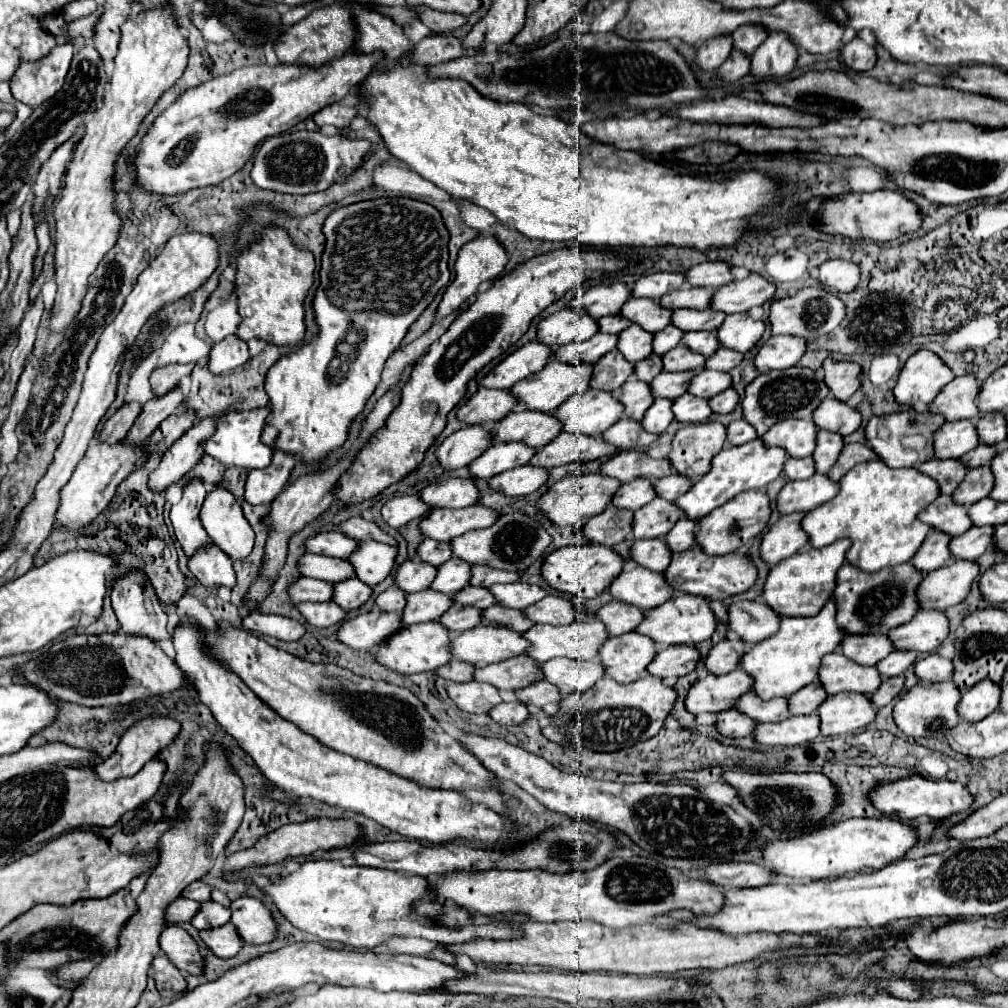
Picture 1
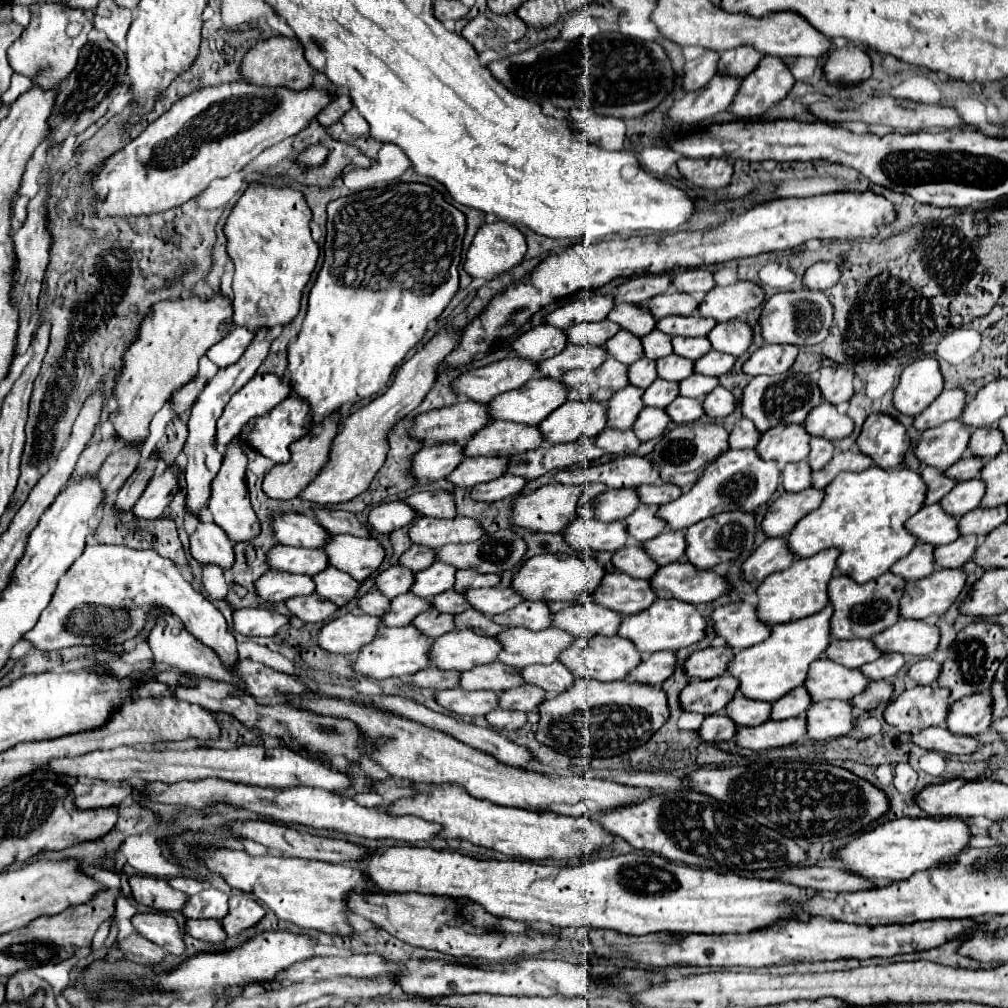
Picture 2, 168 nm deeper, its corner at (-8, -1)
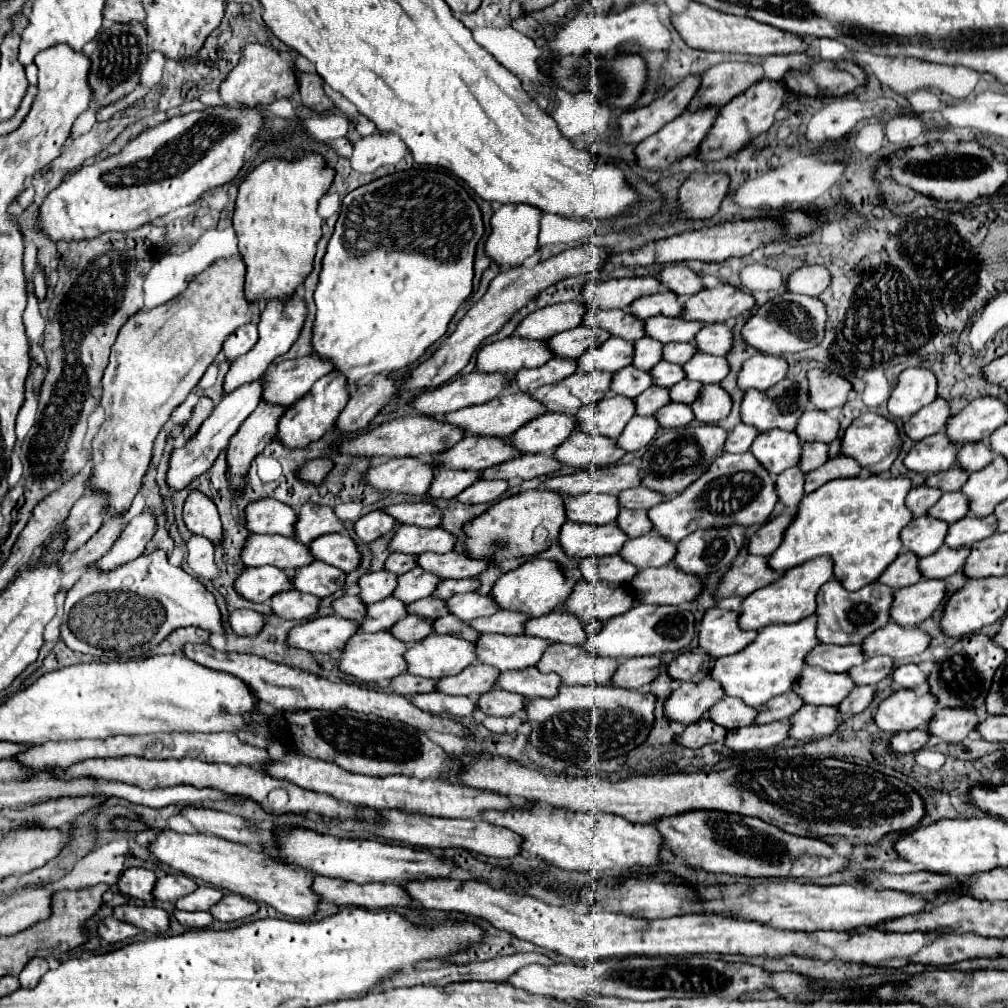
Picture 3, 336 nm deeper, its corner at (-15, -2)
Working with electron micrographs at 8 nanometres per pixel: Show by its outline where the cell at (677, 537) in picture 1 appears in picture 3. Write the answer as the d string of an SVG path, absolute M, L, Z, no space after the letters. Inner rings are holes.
M650 532L646 536L628 540L620 550L620 556L638 566L640 570L650 566L666 566L676 556L676 544L660 538L660 534L656 532Z

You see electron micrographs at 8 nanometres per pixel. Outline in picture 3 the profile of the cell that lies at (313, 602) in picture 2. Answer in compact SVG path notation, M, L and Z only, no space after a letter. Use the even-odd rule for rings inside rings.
M298 590L282 592L272 598L272 610L276 616L286 620L306 620L314 616L320 608L320 598L312 594L304 594Z

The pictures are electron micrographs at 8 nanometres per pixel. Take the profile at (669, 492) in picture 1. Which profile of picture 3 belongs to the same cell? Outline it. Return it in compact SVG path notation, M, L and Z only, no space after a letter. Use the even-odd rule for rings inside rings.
M638 486L638 488L630 488L630 490L622 490L618 500L620 500L622 508L646 508L648 510L650 506L656 506L658 502L664 502L666 498L662 494L656 494L656 490Z

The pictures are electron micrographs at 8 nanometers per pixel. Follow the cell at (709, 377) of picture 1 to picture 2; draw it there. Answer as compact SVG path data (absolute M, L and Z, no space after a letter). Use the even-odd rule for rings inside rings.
M689 375L685 381L679 383L679 395L691 397L691 399L701 399L709 389L713 389L719 381L715 377L705 377L705 375Z

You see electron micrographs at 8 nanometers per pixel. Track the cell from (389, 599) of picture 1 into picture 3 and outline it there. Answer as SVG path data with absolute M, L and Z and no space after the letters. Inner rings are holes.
M342 596L334 604L334 614L348 618L348 620L364 620L366 614L366 602L360 602L360 596Z

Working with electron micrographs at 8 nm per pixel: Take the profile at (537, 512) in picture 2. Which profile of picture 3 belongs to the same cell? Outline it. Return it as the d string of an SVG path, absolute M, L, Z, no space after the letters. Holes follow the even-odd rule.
M526 490L526 492L500 500L498 504L488 508L484 514L480 514L476 520L464 524L464 530L468 536L466 548L468 548L470 556L488 558L488 560L492 558L492 562L496 562L496 564L500 564L502 560L508 560L508 558L516 558L516 556L534 556L556 542L556 538L560 534L560 526L564 522L566 522L564 500L560 494L556 494L554 490Z

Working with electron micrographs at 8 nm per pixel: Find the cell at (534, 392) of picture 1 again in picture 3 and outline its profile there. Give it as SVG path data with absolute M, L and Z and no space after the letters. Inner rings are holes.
M506 394L500 398L494 398L486 404L478 404L478 406L468 406L456 412L450 412L444 416L446 422L458 426L464 430L464 434L482 434L482 436L508 436L512 434L512 430L518 430L520 426L524 426L524 422L528 422L528 418L536 418L536 414L546 414L548 410L540 410L540 406L536 406L536 402L532 402L532 394Z

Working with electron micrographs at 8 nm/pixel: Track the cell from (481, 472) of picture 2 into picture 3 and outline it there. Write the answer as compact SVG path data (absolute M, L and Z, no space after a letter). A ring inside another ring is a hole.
M438 470L428 490L430 498L456 498L462 490L480 480L478 470Z

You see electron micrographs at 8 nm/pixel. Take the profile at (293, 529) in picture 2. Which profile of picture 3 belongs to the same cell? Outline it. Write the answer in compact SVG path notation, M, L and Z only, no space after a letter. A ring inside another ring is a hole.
M272 498L252 502L246 508L246 526L254 534L280 534L294 536L296 510Z

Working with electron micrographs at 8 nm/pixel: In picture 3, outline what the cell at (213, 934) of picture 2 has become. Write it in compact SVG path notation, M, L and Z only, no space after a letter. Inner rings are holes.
M176 910L174 916L188 930L204 930L214 922L210 912L182 912L182 910Z

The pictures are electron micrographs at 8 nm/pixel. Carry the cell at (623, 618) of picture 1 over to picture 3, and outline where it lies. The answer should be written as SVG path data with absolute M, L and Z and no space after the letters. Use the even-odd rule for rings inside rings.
M550 612L540 618L532 618L526 624L524 634L528 636L538 636L538 638L548 638L552 642L562 642L562 644L578 644L584 642L584 622L578 618L572 618L572 614L564 612Z

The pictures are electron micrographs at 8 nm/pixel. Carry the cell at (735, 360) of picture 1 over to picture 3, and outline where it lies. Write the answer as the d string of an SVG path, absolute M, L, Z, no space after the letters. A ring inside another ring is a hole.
M700 352L692 360L688 360L682 368L688 380L698 380L702 384L718 384L730 372L730 364L724 356L712 356Z

